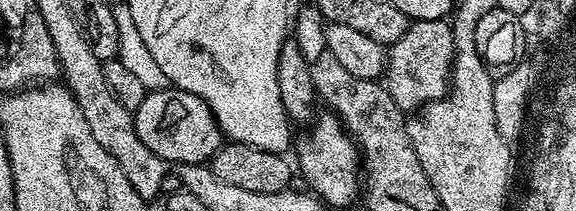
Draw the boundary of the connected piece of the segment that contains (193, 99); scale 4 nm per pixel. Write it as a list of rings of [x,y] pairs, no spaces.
[[[169,86],[149,91],[142,106],[134,109],[134,119],[138,138],[142,138],[146,150],[173,165],[211,161],[222,143],[222,133],[210,106],[187,88]]]

